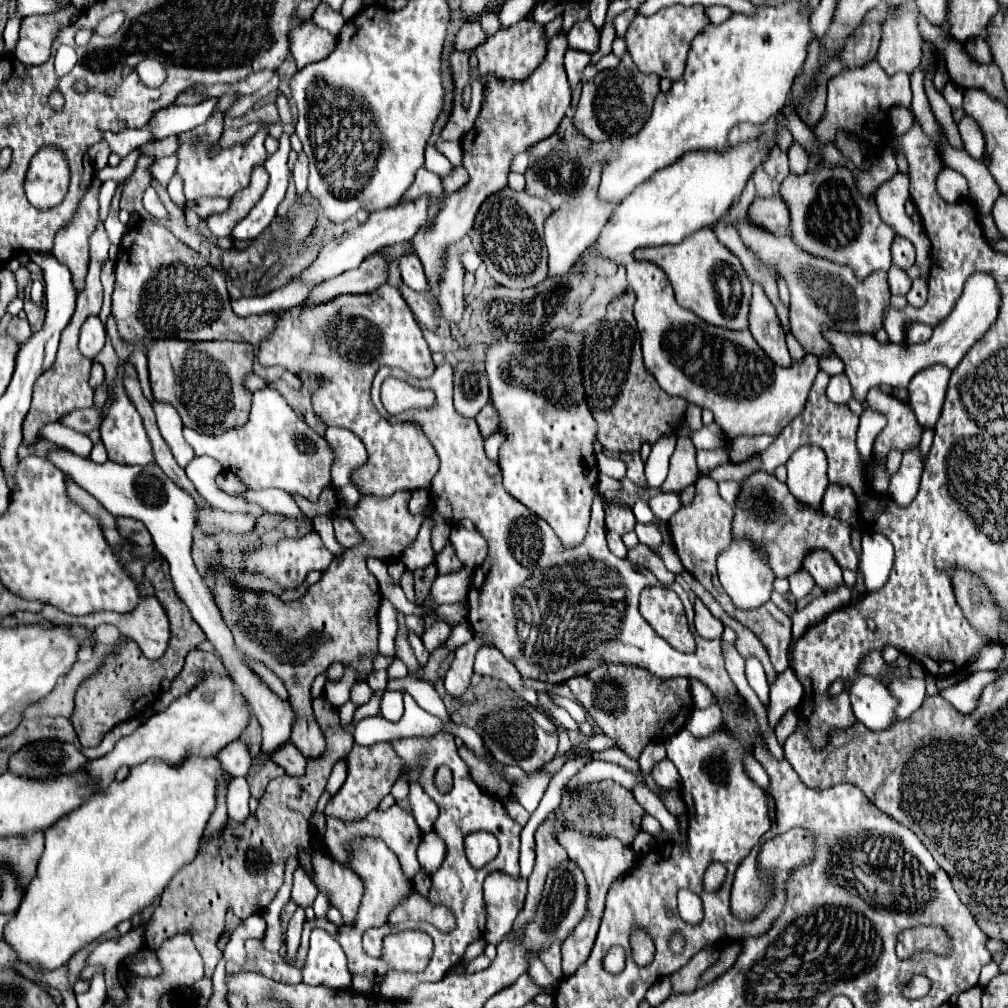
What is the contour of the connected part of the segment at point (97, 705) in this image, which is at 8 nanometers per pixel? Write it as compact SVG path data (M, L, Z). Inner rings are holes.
M158 557L152 559L146 569L144 569L144 577L148 577L148 581L154 587L154 595L158 597L160 605L166 609L168 621L170 621L170 641L168 641L168 653L164 653L164 657L160 657L160 661L148 661L142 653L140 647L128 639L128 643L116 645L112 649L110 655L106 655L106 659L102 661L102 667L86 677L80 687L76 689L76 697L74 697L74 713L70 717L78 739L82 743L82 747L96 747L100 745L102 737L116 727L118 723L124 723L132 717L136 717L136 713L140 713L144 707L148 707L150 703L156 701L158 693L160 693L160 683L162 679L170 679L171 681L182 671L184 665L184 657L198 647L198 643L202 643L204 631L200 629L200 625L190 623L192 615L188 613L188 607L178 599L170 573L168 573L168 563Z

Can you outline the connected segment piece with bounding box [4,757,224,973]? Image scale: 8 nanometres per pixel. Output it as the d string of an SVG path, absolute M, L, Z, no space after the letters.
M190 757L186 759L180 767L170 767L166 763L162 763L160 759L150 759L142 765L136 765L130 769L130 775L126 781L114 781L110 787L108 787L108 793L94 793L92 797L88 797L78 809L74 809L72 813L64 815L60 821L56 821L54 825L50 825L46 831L44 831L44 853L38 861L38 867L36 867L36 875L32 877L32 881L28 883L24 895L22 895L22 901L20 901L20 907L16 909L14 917L8 921L8 927L4 927L4 941L12 947L12 951L16 953L16 959L20 963L26 963L28 967L32 967L32 971L36 973L44 973L44 971L54 971L58 967L62 967L64 963L68 963L74 953L78 953L82 947L90 945L92 941L96 941L100 935L112 931L120 921L124 919L132 919L134 915L138 915L144 907L152 905L152 901L164 891L164 887L168 885L168 881L172 879L172 875L182 867L186 865L188 861L192 861L192 857L196 855L198 851L198 843L200 843L200 837L204 833L204 827L216 807L216 785L222 777L224 769L220 767L220 763L214 759L214 757L208 757L208 759L198 759L198 757Z

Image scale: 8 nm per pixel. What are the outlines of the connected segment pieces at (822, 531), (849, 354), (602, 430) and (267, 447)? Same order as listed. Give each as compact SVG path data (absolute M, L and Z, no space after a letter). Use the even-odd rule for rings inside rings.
M756 471L742 481L736 503L736 517L732 521L732 539L746 535L756 549L760 549L776 577L788 577L802 567L802 559L812 549L828 549L838 565L844 569L858 567L858 555L850 547L850 525L832 517L826 517L818 509L808 509L798 503L788 491L786 483L778 481L772 473Z
M974 275L966 281L964 293L960 295L956 307L952 313L940 321L934 327L932 337L926 343L880 343L876 341L874 335L858 335L858 333L844 333L836 329L828 329L824 337L834 347L834 353L844 361L846 365L846 375L854 387L854 397L864 403L866 393L872 387L878 385L890 385L890 387L906 387L910 379L924 367L932 363L946 365L948 369L954 369L964 353L988 331L988 327L996 321L998 315L998 305L1000 305L1000 291L990 275Z
M628 289L608 305L606 317L584 333L580 357L584 395L598 425L598 441L604 449L622 453L638 452L642 443L653 445L662 435L672 433L686 411L686 401L664 393L642 365L640 337L632 315L634 299Z
M276 389L254 391L252 411L246 425L230 429L220 437L208 437L184 427L184 439L196 455L210 455L218 459L224 469L236 473L254 491L278 487L316 503L320 493L332 487L330 469L334 465L336 451L324 437L306 425L304 417L290 409Z

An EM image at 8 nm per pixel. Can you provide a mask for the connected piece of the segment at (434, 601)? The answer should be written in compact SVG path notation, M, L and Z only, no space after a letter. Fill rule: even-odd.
M462 567L458 573L448 573L448 575L438 575L430 595L426 597L426 601L422 603L422 607L426 611L432 611L432 605L444 605L444 603L458 603L462 599L466 599L468 593L468 585L470 585L470 577L472 571Z

